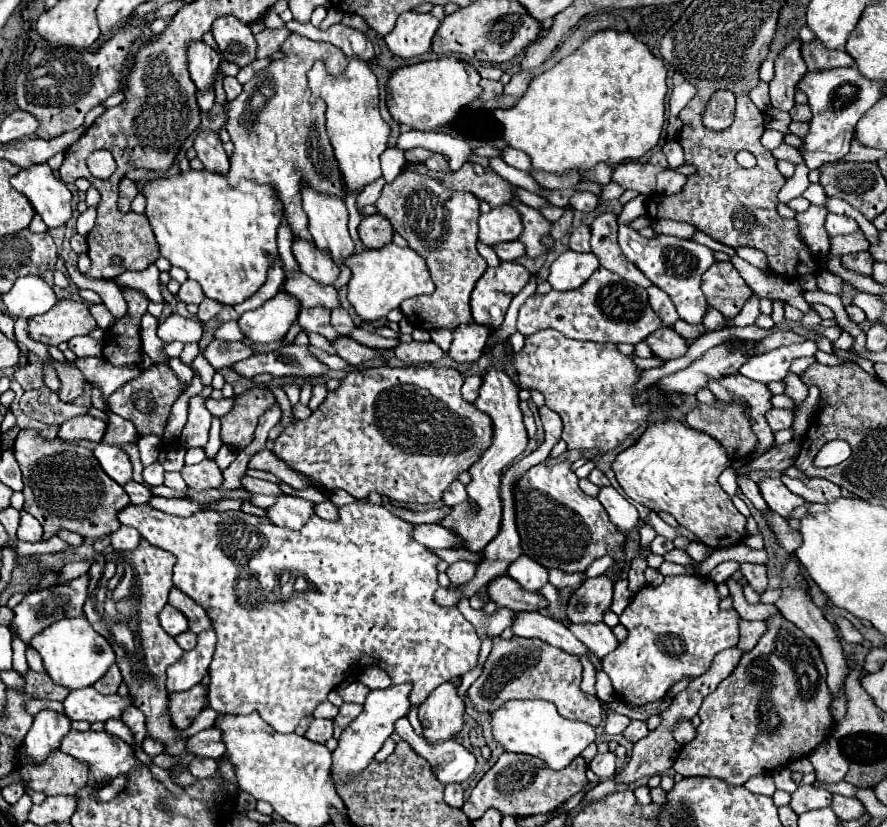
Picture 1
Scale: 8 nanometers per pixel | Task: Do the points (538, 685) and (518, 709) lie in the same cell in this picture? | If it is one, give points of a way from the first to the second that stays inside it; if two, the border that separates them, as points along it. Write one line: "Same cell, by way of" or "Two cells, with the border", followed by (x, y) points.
Two cells, with the border (489, 714), (510, 700), (540, 699), (555, 704), (560, 716), (571, 721), (588, 723), (595, 727)

